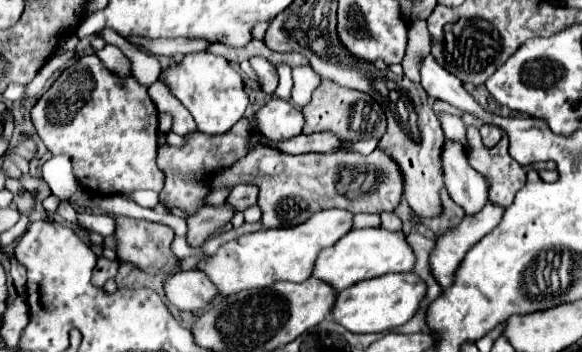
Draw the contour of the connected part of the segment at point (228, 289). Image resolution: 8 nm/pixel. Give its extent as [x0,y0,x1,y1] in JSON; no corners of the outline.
[196,210,352,296]

